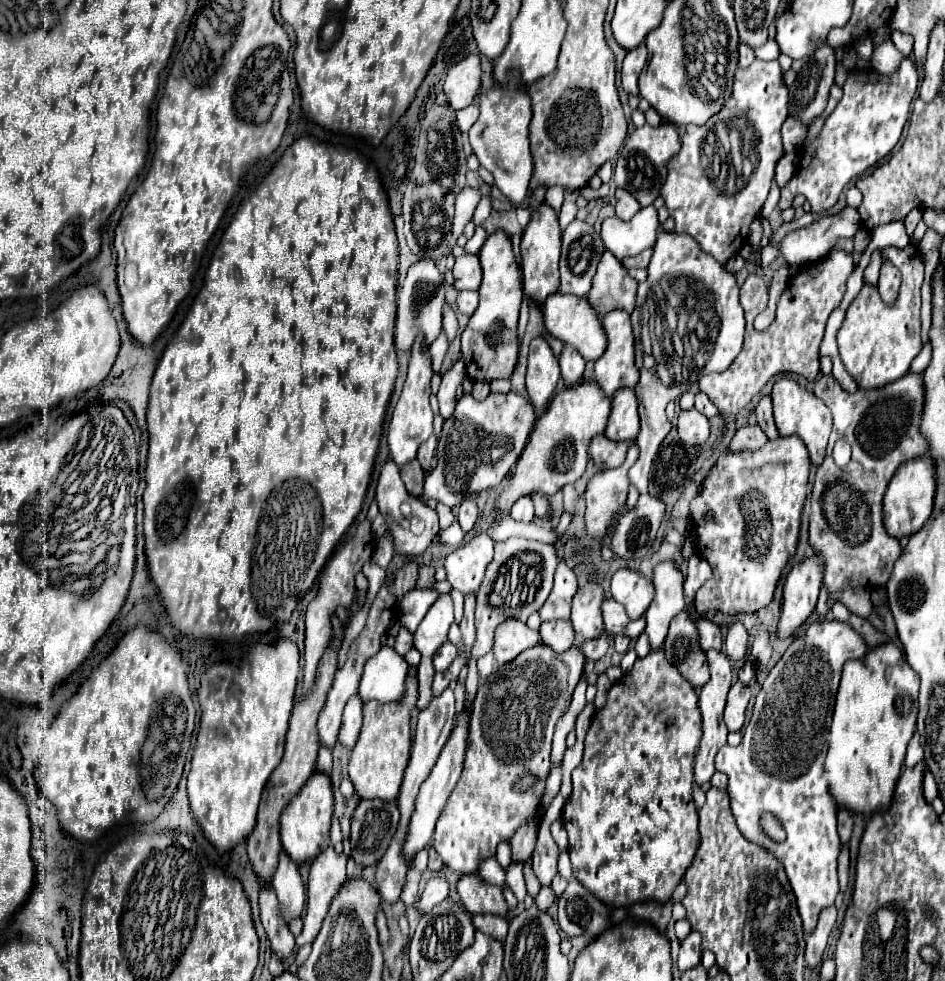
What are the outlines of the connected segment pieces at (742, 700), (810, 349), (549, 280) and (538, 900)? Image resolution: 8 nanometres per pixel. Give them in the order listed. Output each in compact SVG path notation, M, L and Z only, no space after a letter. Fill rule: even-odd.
M737 682L731 686L729 696L727 696L727 706L725 706L725 724L729 732L739 732L743 722L745 722L745 710L751 698L749 686Z
M833 250L821 260L807 264L811 268L799 270L789 282L783 294L779 296L777 316L771 322L771 326L763 332L757 332L753 328L755 316L745 316L745 342L739 356L733 360L733 364L725 372L713 372L707 376L701 376L699 388L715 402L721 414L735 416L739 410L743 410L753 396L761 392L761 388L781 372L795 372L805 376L807 380L815 380L819 372L819 344L825 334L825 324L829 314L839 306L845 282L849 274L855 268L855 260L851 252L845 250Z
M541 204L533 210L531 222L523 232L521 240L521 274L523 274L523 292L543 306L547 296L559 290L559 252L561 252L561 228L557 214L551 206Z
M541 888L539 894L535 896L535 906L537 906L541 912L547 910L549 906L553 906L553 902L555 902L555 896L553 896L551 888Z

